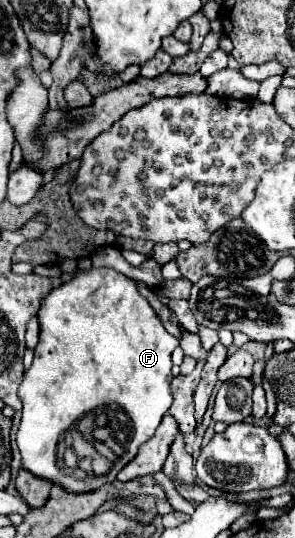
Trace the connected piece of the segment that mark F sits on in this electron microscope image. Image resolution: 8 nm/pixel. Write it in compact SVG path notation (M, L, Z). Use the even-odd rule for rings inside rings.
M103 267L103 269L91 269L83 271L79 269L75 277L57 289L49 291L43 297L41 309L39 309L39 343L35 347L35 359L33 365L25 371L25 379L19 389L19 397L23 401L23 419L17 431L17 445L21 449L23 467L37 477L51 479L53 483L63 485L69 491L81 493L89 489L97 489L103 483L116 479L121 467L125 467L135 455L141 443L149 441L159 427L163 415L171 407L171 353L179 345L179 339L169 335L159 321L157 313L151 309L145 297L139 293L137 281L129 279L127 275ZM117 403L131 419L133 423L133 436L129 443L129 451L124 453L113 464L107 475L87 475L85 479L77 479L57 465L57 443L63 431L67 431L75 419L85 415L87 411L99 407L99 405L111 405Z

